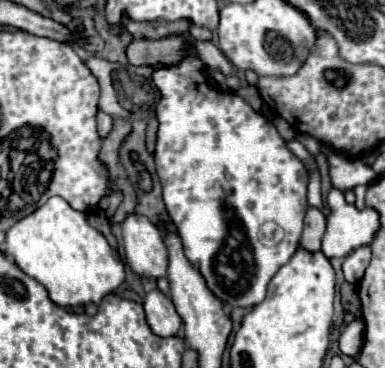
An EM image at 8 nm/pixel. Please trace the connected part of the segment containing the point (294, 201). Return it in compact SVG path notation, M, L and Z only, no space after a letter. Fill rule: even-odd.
M187 52L187 56L183 56L179 62L171 64L171 66L165 66L163 62L155 64L153 72L151 72L151 80L153 80L153 84L161 92L161 100L159 100L157 108L155 108L157 122L159 122L157 144L155 144L155 168L157 168L157 176L161 180L161 186L163 186L163 196L167 194L165 208L167 208L169 218L177 226L177 232L181 236L187 260L201 272L201 276L205 278L207 288L213 292L213 296L219 298L227 310L233 310L233 308L253 308L253 306L257 306L265 298L267 284L275 276L275 272L283 264L287 264L293 258L293 254L297 252L297 248L299 248L299 240L301 240L301 232L303 232L303 218L305 218L305 212L309 208L309 204L307 204L307 182L309 182L309 176L307 176L307 170L305 170L303 162L297 160L297 156L293 156L293 152L289 152L285 140L279 136L275 126L265 116L255 112L239 94L231 94L231 92L217 90L215 86L211 86L211 80L203 72L203 68L195 70L195 74L197 74L195 78L199 78L205 84L205 90L199 90L199 82L193 80L193 76L189 76L189 72L187 72L187 60L201 60L201 58L199 58L197 52ZM267 222L275 222L283 230L283 238L269 240L265 244L263 234L261 234L261 226L267 224Z

